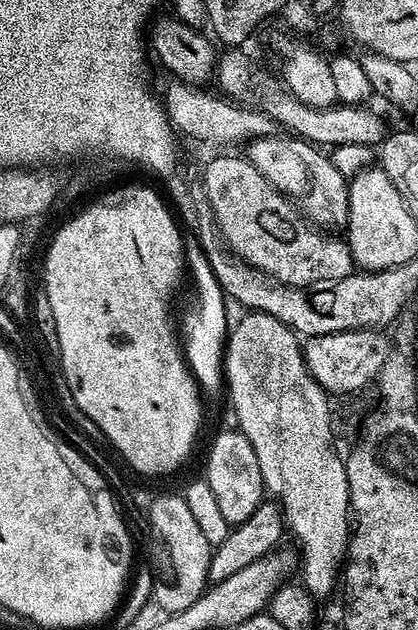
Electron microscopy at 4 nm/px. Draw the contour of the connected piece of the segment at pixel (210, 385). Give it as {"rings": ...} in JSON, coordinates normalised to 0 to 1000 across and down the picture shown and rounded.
{"rings":[[[452,373],[440,378],[443,419],[450,438],[462,438],[462,465],[471,473],[452,484],[443,505],[431,505],[428,516],[438,524],[438,559],[462,600],[471,603],[471,616],[483,625],[531,622],[538,602],[538,543],[543,524],[553,508],[538,498],[543,473],[529,460],[529,452],[514,443],[514,430],[505,430],[505,417],[495,417],[495,405],[486,398],[481,384],[469,375]]]}

